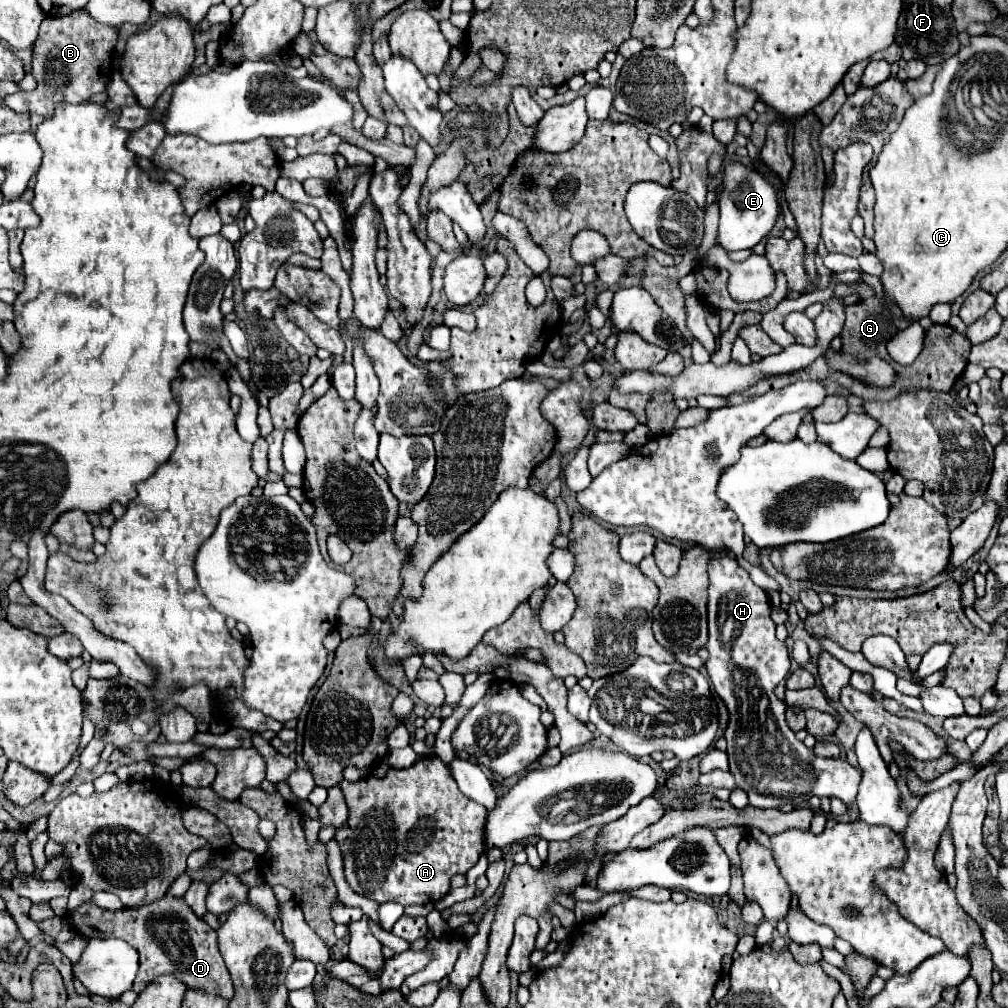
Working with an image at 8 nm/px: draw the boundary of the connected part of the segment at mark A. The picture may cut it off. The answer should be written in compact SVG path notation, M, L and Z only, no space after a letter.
M423 757L419 759L415 765L407 767L407 769L389 769L387 775L383 779L375 779L375 777L365 777L365 779L359 779L355 783L349 783L349 781L343 781L341 783L341 789L343 789L343 795L345 795L345 801L349 805L349 821L337 829L335 833L335 839L341 847L341 853L343 853L343 861L345 861L345 879L349 883L349 887L359 893L359 895L365 895L367 899L373 899L377 903L385 903L385 901L395 901L395 903L401 903L401 905L425 905L425 903L437 903L439 899L443 899L447 893L449 893L449 883L451 883L451 877L457 875L457 873L467 873L483 855L483 825L485 825L485 815L487 815L487 809L475 801L471 801L469 797L465 797L455 779L451 777L449 773L449 767L437 757Z

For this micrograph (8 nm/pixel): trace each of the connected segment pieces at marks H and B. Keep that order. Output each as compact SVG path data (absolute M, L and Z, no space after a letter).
M721 555L709 559L709 595L707 595L707 617L709 617L709 661L707 673L717 695L725 701L729 711L729 723L725 729L727 739L727 755L729 767L737 781L737 785L747 791L749 803L755 807L775 807L775 797L791 803L805 803L809 797L837 797L843 803L853 803L857 799L861 771L849 765L845 759L827 759L815 757L811 749L807 749L801 741L795 739L795 733L789 729L785 721L787 705L777 699L775 687L789 673L789 653L785 643L775 637L775 623L771 619L771 603L767 593L757 587L749 573L737 563L737 559Z
M85 9L73 11L67 17L47 15L33 45L31 73L37 79L37 87L31 93L13 93L5 97L5 105L17 113L37 113L47 119L53 117L55 107L63 103L81 103L91 95L105 91L113 73L111 57L115 43L117 31L111 25L97 23Z

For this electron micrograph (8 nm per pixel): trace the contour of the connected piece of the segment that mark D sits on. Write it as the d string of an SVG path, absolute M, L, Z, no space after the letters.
M165 895L157 899L157 903L119 911L105 911L93 901L87 901L73 909L69 917L75 933L83 935L85 939L117 937L135 947L135 951L139 953L139 973L131 987L135 993L141 993L159 975L173 975L181 979L187 989L197 989L201 993L217 995L227 1001L231 1001L235 995L233 981L217 949L215 931L193 913L183 897Z

